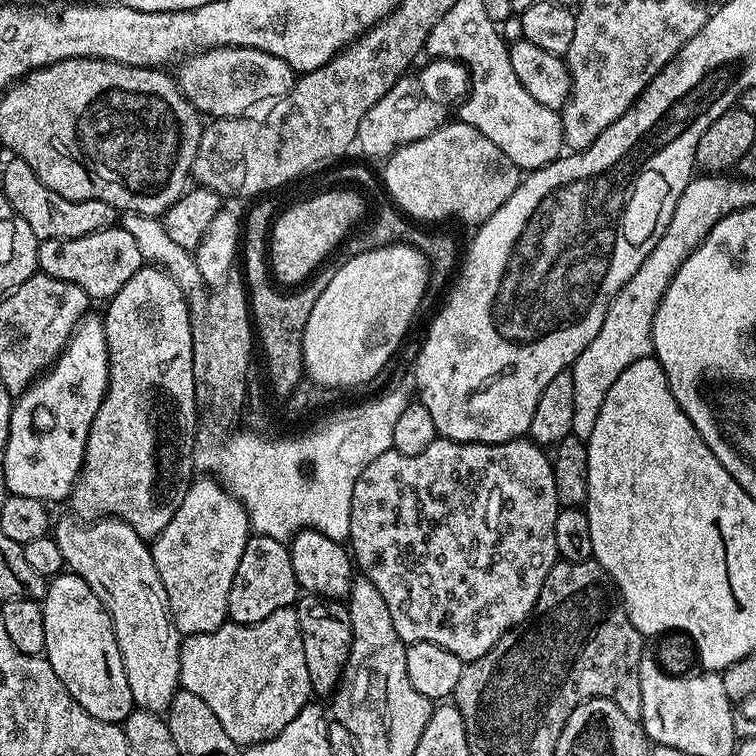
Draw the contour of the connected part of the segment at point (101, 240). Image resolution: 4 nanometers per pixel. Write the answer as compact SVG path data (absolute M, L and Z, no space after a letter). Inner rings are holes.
M113 226L106 230L98 230L94 234L86 234L82 238L62 238L61 240L41 240L38 250L38 268L41 273L50 278L58 278L62 282L74 282L93 301L101 300L107 302L111 300L139 268L145 267L146 261L142 258L142 253L138 251L138 246L134 242L134 237L126 234L126 230L119 226Z

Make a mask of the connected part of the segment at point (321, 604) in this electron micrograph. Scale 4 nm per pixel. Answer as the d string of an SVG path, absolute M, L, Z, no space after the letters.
M304 594L295 605L298 614L298 626L302 634L302 646L306 654L306 670L310 670L312 691L318 697L331 697L340 683L340 674L348 660L348 651L352 641L350 614L341 601L328 600L324 596Z

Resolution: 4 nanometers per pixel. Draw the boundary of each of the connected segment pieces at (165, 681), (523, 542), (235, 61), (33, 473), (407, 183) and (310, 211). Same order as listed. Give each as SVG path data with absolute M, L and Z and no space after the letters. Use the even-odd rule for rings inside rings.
M67 514L60 521L55 521L54 538L58 542L59 548L62 550L62 558L64 559L67 571L75 572L81 576L86 582L86 586L90 586L90 590L94 590L94 594L102 602L102 606L108 611L108 615L112 617L112 629L116 635L118 642L118 650L122 654L122 666L126 670L126 682L130 682L130 694L132 702L136 708L145 708L147 712L157 714L167 713L170 702L174 698L174 694L181 691L180 686L180 641L182 639L180 631L176 628L176 623L172 620L172 611L168 605L166 598L166 586L162 586L162 578L158 578L158 566L154 566L154 558L149 541L142 539L141 536L134 531L129 524L121 520L113 520L111 518L101 518L91 522L85 522L75 515Z
M438 438L426 446L422 454L407 456L394 451L378 454L378 458L374 458L374 462L362 470L358 482L354 482L354 498L350 506L350 552L359 571L361 568L366 579L378 586L378 594L382 594L390 609L390 618L394 618L394 630L398 630L398 638L402 638L405 645L430 642L434 646L442 646L442 650L450 650L450 654L465 662L477 660L494 646L494 642L498 642L498 638L502 638L502 634L531 617L532 607L546 582L546 574L550 574L558 559L554 522L560 509L554 490L552 462L547 460L545 449L531 439L517 438L501 444L459 444Z
M208 48L181 59L178 67L174 79L182 94L208 118L242 116L245 108L260 103L264 96L286 94L294 83L292 67L282 58L253 48Z
M85 315L59 358L40 379L15 397L10 438L2 450L9 493L45 502L67 501L84 468L86 442L108 390L108 347L103 319Z
M445 122L426 134L426 138L397 148L383 161L382 167L384 184L396 199L395 207L416 222L461 220L479 226L514 194L522 179L521 169L486 134L478 134L474 126L459 122Z
M348 188L320 192L309 200L290 205L281 216L279 213L275 217L270 229L270 272L281 285L299 286L305 283L319 269L316 267L335 248L337 251L357 227L355 224L364 216L364 200L358 193L351 192L356 190Z

